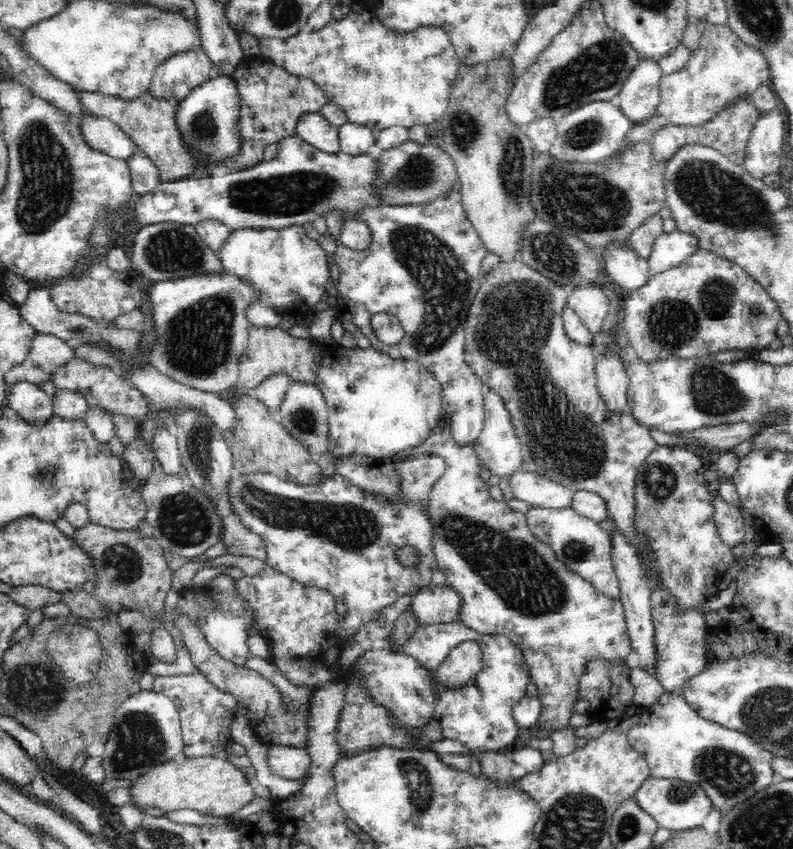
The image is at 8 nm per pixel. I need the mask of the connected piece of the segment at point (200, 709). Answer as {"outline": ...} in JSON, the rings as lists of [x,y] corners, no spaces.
{"outline":[[[202,672],[192,675],[155,676],[153,691],[162,692],[175,702],[181,719],[182,743],[186,757],[216,756],[224,757],[226,748],[232,744],[231,724],[234,720],[236,698],[230,692],[217,688]]]}

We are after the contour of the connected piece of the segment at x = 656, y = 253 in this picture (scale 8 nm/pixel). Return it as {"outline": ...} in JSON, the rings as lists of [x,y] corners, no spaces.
{"outline":[[[677,229],[670,234],[662,234],[656,239],[651,256],[647,260],[650,274],[666,272],[680,266],[699,249],[699,240],[690,233]]]}

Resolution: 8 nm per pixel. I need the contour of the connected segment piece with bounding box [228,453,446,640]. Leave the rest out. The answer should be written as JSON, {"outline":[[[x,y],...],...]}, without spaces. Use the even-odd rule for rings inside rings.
{"outline":[[[434,453],[410,455],[395,466],[395,472],[402,480],[402,498],[396,504],[388,504],[368,491],[349,483],[338,473],[324,476],[318,484],[304,486],[282,480],[273,474],[262,476],[261,472],[248,474],[235,473],[228,480],[229,503],[232,512],[248,530],[260,535],[267,550],[268,566],[291,576],[300,584],[311,584],[328,591],[332,596],[341,598],[347,613],[342,616],[342,639],[353,637],[354,633],[366,622],[376,619],[378,613],[388,604],[394,604],[398,596],[413,594],[432,582],[432,574],[439,564],[432,547],[432,521],[428,507],[422,504],[429,496],[428,490],[445,473],[445,458]],[[402,547],[414,547],[417,562],[404,565],[399,560],[398,550]]]}

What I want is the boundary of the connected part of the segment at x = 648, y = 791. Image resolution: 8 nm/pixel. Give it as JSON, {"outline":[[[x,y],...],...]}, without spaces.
{"outline":[[[651,777],[640,785],[633,797],[638,806],[647,812],[659,827],[667,828],[672,832],[700,827],[713,808],[711,800],[700,785],[678,779]]]}

